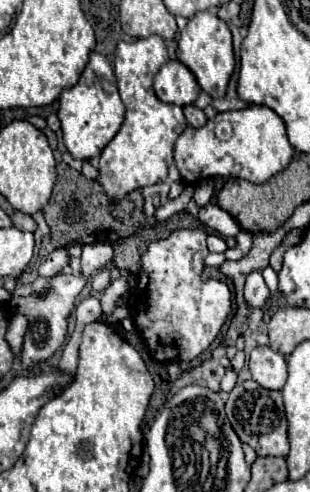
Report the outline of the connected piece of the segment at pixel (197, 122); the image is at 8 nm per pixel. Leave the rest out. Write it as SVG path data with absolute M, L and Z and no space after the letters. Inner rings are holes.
M184 105L182 109L184 109L184 117L186 117L188 125L192 125L192 127L206 125L206 115L202 109L198 109L196 105Z

